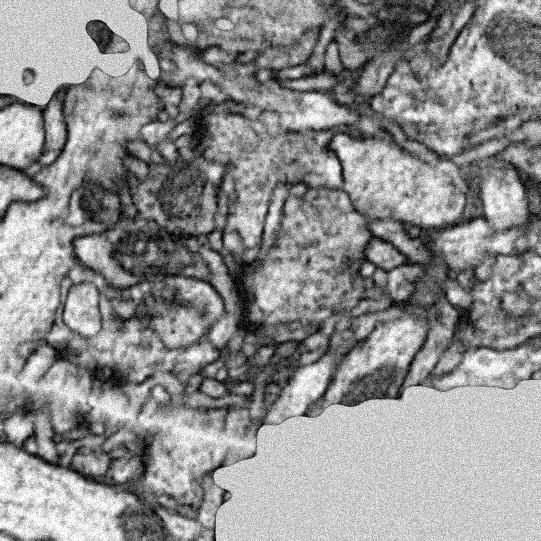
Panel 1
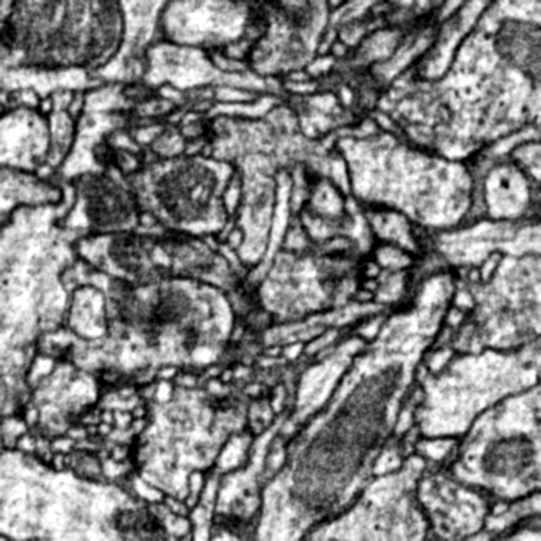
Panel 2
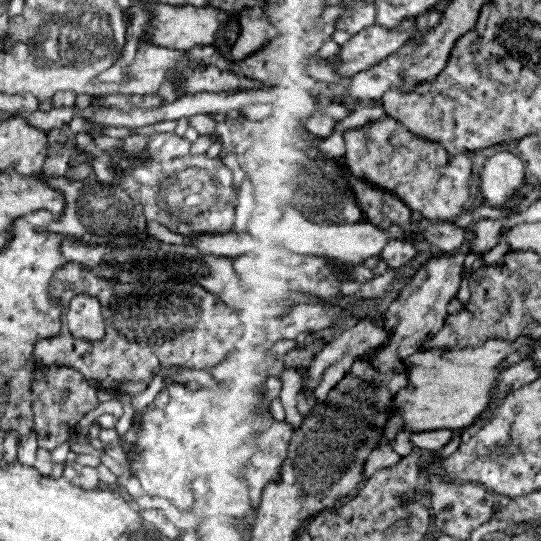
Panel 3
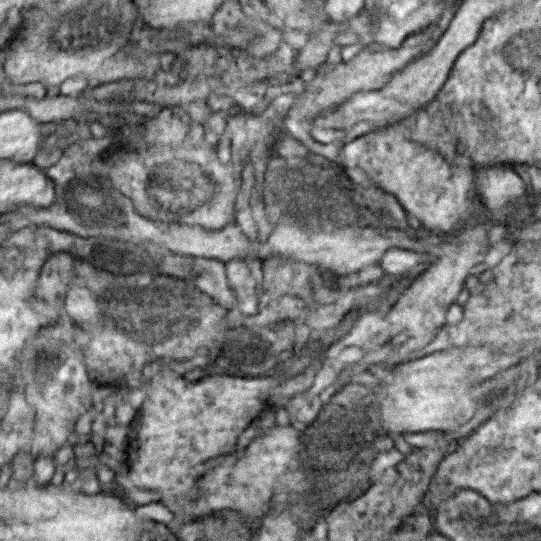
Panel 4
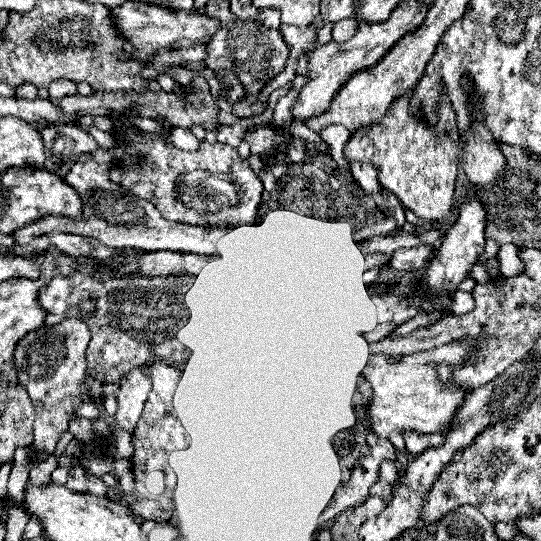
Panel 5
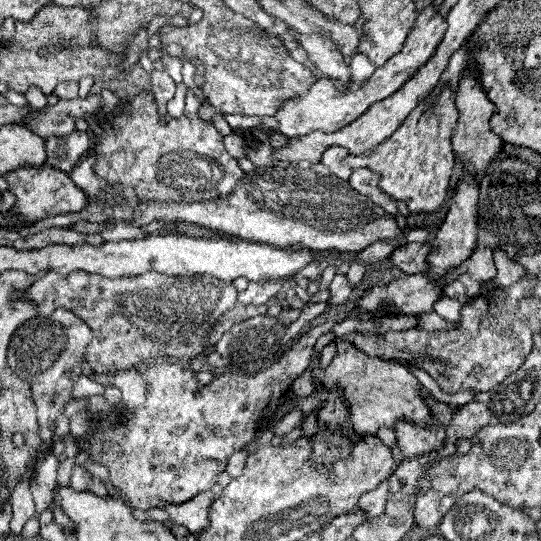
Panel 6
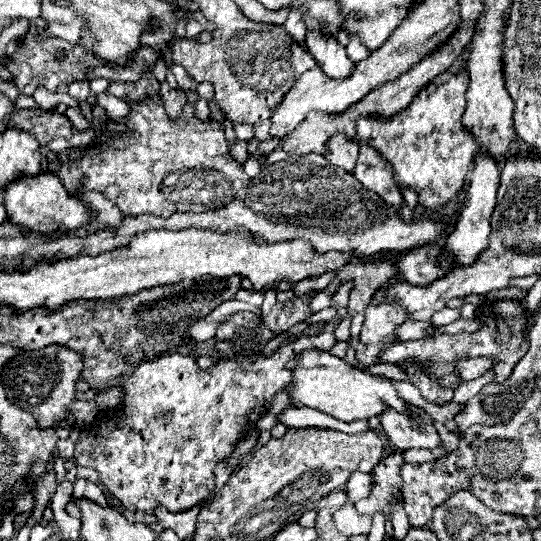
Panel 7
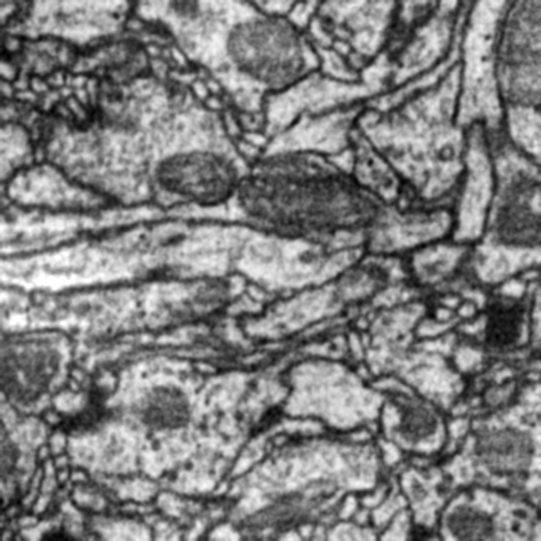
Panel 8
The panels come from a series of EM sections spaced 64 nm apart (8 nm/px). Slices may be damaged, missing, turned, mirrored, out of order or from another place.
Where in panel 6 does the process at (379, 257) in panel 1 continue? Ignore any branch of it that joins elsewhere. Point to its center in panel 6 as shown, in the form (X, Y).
(411, 258)

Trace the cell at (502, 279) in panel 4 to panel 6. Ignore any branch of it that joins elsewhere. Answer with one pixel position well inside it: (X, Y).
(507, 272)

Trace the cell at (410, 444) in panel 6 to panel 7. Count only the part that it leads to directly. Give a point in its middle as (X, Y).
(419, 431)

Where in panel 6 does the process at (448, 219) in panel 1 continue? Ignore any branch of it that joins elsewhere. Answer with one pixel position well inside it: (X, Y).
(416, 158)

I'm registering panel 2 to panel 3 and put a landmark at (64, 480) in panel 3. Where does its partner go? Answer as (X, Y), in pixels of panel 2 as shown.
(65, 474)

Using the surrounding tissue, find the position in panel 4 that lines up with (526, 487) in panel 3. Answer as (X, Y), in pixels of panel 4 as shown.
(516, 492)

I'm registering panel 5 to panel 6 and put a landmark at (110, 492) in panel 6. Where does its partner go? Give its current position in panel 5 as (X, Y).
(111, 500)

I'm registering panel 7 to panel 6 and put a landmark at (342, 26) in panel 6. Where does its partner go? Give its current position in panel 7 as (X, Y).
(333, 2)

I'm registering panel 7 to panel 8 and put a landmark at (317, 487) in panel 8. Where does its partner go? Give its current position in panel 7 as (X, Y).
(317, 471)

